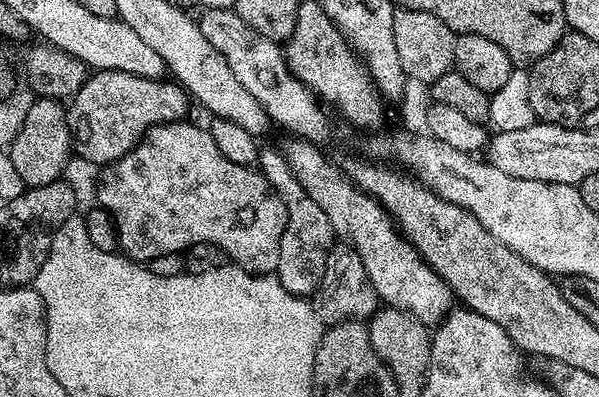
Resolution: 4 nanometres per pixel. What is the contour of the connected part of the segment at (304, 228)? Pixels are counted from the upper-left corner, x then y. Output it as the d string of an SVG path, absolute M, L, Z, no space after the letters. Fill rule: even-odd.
M263 145L258 151L257 169L268 180L272 189L282 197L286 206L286 227L284 236L280 240L280 260L276 276L288 292L303 296L313 295L322 282L324 268L328 264L330 250L336 245L336 235L328 216L320 209L320 204L312 200L300 180L292 172L285 153L274 146Z

